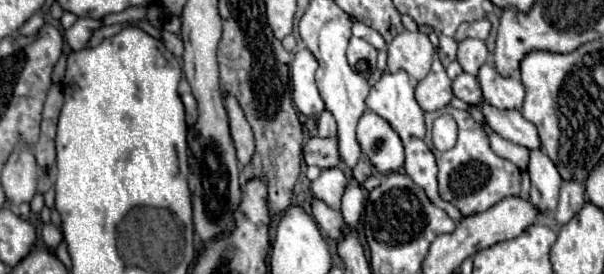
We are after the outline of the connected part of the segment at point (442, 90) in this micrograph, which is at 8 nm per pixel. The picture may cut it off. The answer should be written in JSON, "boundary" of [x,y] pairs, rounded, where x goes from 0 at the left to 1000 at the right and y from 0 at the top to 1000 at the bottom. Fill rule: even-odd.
{"boundary":[[[720,208],[714,259],[707,266],[704,288],[697,288],[690,303],[690,376],[700,405],[727,405],[733,391],[743,383],[743,369],[750,361],[750,332],[747,332],[747,288],[737,266],[737,245],[730,237],[730,223]]]}

